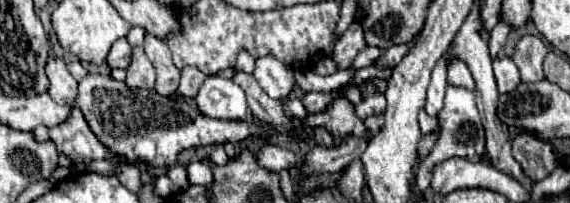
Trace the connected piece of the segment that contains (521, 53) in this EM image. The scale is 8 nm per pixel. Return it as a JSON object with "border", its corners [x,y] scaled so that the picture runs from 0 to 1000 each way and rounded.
{"border":[[[916,177],[909,197],[898,296],[905,305],[905,325],[916,365],[916,404],[954,394],[951,305],[954,305],[958,256],[961,256],[961,236],[954,227],[954,207],[944,177]]]}

